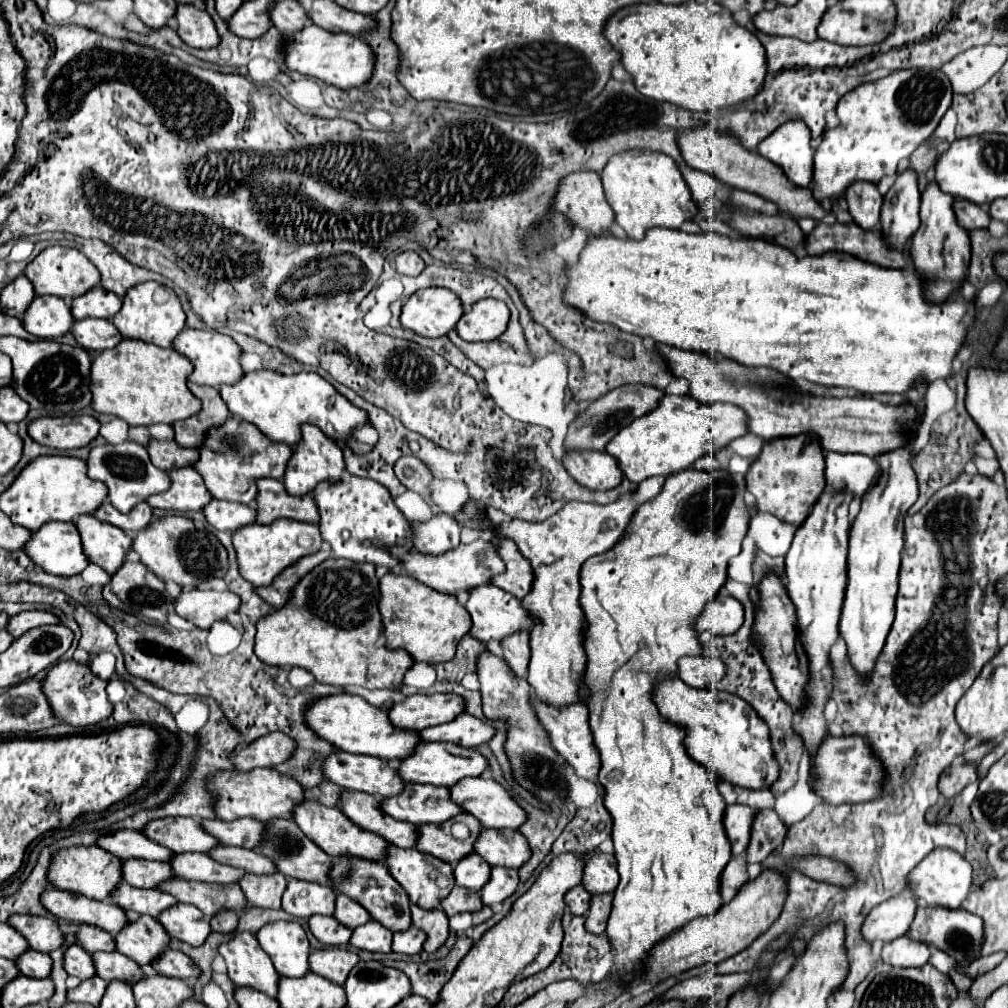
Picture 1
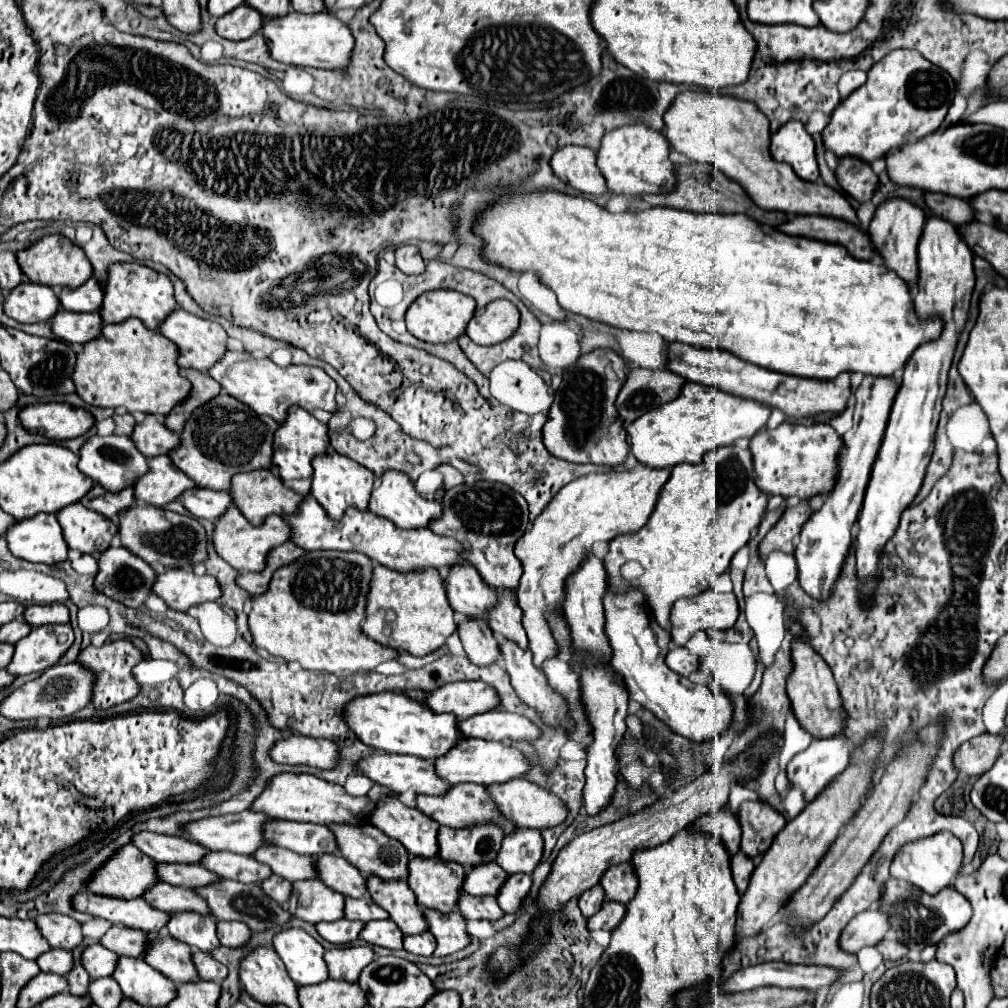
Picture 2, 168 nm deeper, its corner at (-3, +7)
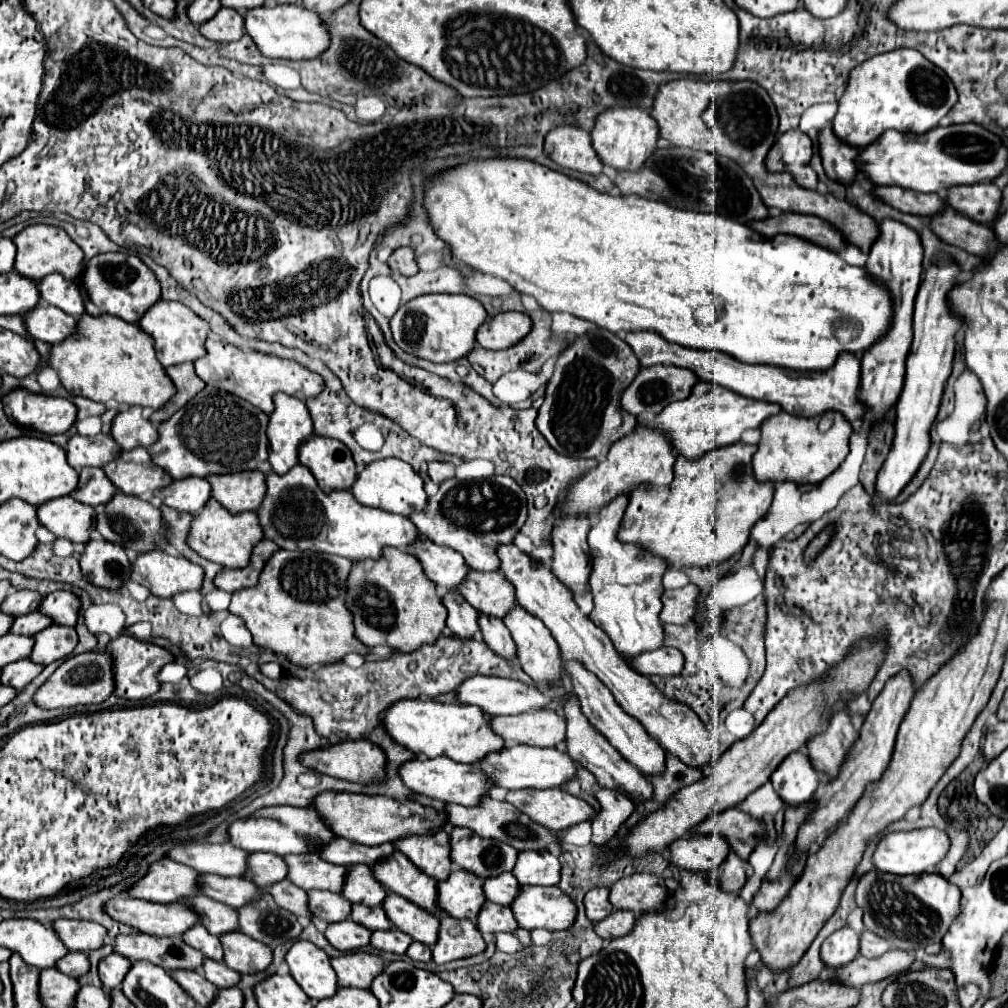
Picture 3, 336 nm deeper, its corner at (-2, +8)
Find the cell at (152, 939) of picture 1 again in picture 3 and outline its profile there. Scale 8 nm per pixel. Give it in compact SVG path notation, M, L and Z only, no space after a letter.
M171 971L171 977L203 1007L207 1007L217 993L217 987L213 987L213 983L209 983L201 971Z

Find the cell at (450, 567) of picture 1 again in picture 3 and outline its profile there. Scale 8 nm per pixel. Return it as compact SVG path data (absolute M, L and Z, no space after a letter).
M295 465L289 473L267 475L267 495L257 509L265 537L275 541L281 549L289 551L321 551L355 559L379 559L385 547L407 549L411 543L423 539L407 517L393 515L381 509L361 505L351 491L331 491L325 495L311 471L303 465Z

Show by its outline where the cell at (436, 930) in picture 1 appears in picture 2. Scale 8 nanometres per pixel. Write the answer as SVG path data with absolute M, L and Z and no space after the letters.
M424 910L424 916L426 916L426 922L430 924L428 930L434 934L438 942L434 956L444 958L470 944L470 934L466 932L466 920L460 916L458 910L450 914Z

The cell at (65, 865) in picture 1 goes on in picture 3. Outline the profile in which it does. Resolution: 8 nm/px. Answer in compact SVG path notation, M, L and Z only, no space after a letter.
M163 857L149 865L145 877L133 883L125 893L129 897L153 903L173 903L181 897L191 897L199 893L197 875L199 873L195 869Z

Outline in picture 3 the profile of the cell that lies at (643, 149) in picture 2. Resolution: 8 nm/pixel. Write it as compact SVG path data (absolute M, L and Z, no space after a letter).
M635 107L609 109L597 117L591 141L601 163L613 167L615 171L639 171L645 165L645 159L649 159L649 155L657 151L659 127L657 121L647 111Z

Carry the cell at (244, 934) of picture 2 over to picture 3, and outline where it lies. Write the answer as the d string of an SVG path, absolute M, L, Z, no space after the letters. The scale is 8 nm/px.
M231 931L219 939L225 949L225 965L237 973L263 971L271 963L271 949L249 939L241 931Z

